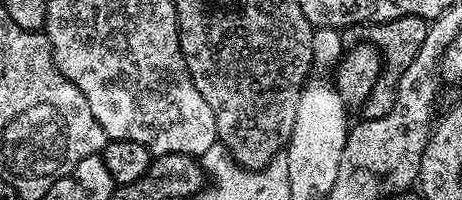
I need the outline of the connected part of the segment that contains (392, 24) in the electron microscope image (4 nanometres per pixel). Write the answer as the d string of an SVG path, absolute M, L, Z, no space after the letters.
M405 16L379 24L352 24L345 29L344 40L347 45L353 46L365 42L374 45L382 53L382 73L378 75L378 81L372 86L368 98L360 106L362 120L384 118L384 114L388 114L388 110L396 106L398 79L400 74L404 74L412 58L416 58L416 50L420 50L420 45L424 42L427 27L427 21L421 20L418 16Z

